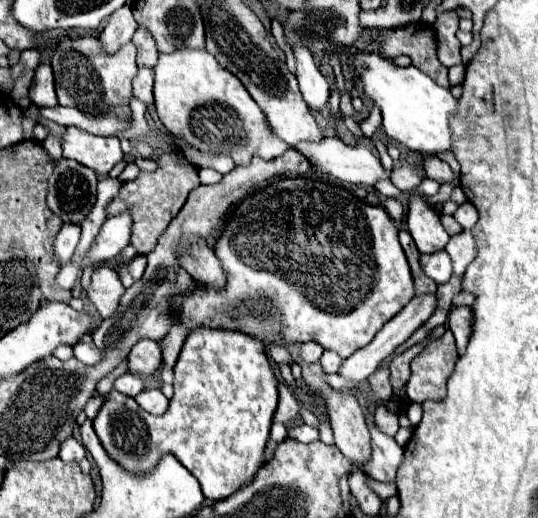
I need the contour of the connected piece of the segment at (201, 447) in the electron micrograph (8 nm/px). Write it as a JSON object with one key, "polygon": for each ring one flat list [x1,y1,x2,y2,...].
{"polygon":[[197,327,189,333,177,359,173,387,175,395,169,403,169,409,159,417,143,411,135,403,135,399,113,389,105,395,105,403,93,419,95,433,107,453,127,471,147,473,155,467,161,455,171,453,201,483,205,499,227,499,243,485,249,485,265,463,265,447,269,441,271,419,277,409,277,377,265,355,265,345,259,339,253,339,251,335,245,335,241,331]]}

